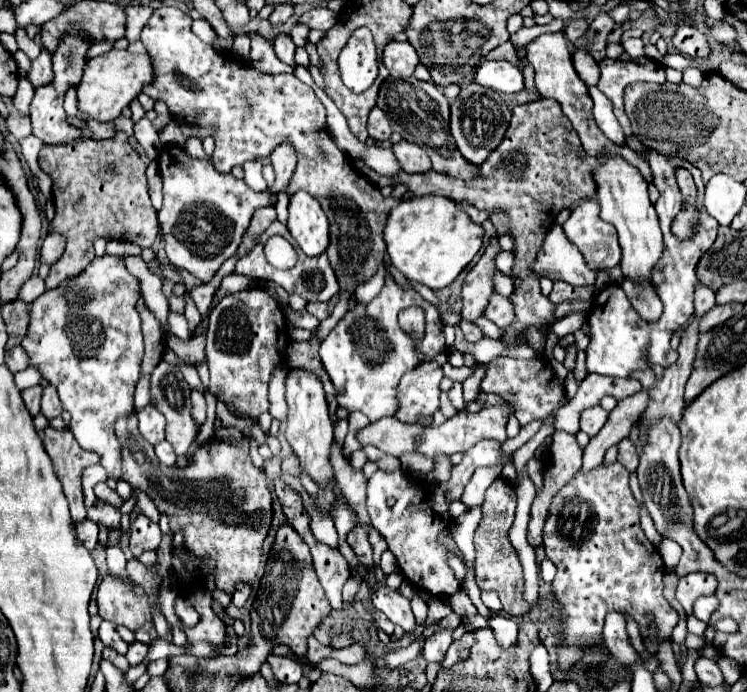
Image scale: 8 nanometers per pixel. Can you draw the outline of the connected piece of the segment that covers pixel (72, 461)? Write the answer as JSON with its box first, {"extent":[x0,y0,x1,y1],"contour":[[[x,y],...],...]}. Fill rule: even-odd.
{"extent":[45,429,99,523],"contour":[[[45,429],[45,451],[49,453],[55,473],[63,485],[63,491],[69,499],[71,517],[75,523],[81,523],[85,519],[85,507],[83,507],[83,491],[81,491],[81,473],[85,467],[99,463],[99,455],[93,451],[81,449],[69,429]]]}

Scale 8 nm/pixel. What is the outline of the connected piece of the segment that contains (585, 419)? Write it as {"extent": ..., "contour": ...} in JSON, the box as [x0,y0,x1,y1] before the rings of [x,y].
{"extent":[581,405,609,437],"contour":[[[599,405],[583,409],[581,411],[581,431],[585,431],[589,437],[595,437],[601,431],[603,423],[607,421],[607,415],[609,413],[605,409],[601,409]]]}

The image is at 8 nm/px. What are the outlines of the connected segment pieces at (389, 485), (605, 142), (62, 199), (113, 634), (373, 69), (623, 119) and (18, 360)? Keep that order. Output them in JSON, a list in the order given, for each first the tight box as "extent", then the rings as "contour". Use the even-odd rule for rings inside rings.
[{"extent":[367,439,503,595],"contour":[[[481,439],[475,447],[465,451],[465,457],[459,465],[453,467],[451,479],[447,483],[417,483],[413,487],[425,487],[425,489],[411,489],[409,477],[399,469],[393,475],[385,471],[377,471],[367,481],[367,511],[371,517],[371,525],[383,535],[383,539],[389,545],[389,551],[397,557],[397,565],[405,579],[409,579],[419,589],[425,589],[433,595],[453,595],[461,589],[461,583],[457,581],[453,569],[447,565],[447,547],[443,547],[437,541],[437,535],[449,521],[447,505],[449,497],[457,495],[461,497],[465,485],[469,483],[473,471],[481,465],[499,465],[503,461],[503,449],[501,443],[495,439]],[[387,497],[395,497],[397,503],[393,507],[387,507]]]},{"extent":[527,33,651,181],"contour":[[[547,33],[547,35],[539,35],[537,39],[533,39],[527,45],[527,59],[529,63],[535,67],[535,87],[539,91],[541,97],[551,97],[555,99],[563,113],[569,117],[569,121],[573,123],[573,129],[577,131],[583,149],[587,155],[597,157],[601,161],[607,159],[607,155],[619,155],[623,157],[629,165],[637,167],[639,173],[651,181],[651,171],[647,167],[647,163],[643,163],[643,159],[639,159],[639,155],[635,151],[631,151],[627,145],[617,145],[613,141],[609,141],[603,131],[597,127],[595,119],[593,119],[593,99],[589,95],[589,87],[579,79],[577,71],[573,69],[573,61],[571,61],[571,51],[567,49],[567,39],[563,33]]]},{"extent":[39,133,159,287],"contour":[[[125,133],[111,139],[79,139],[69,145],[47,145],[39,153],[39,167],[53,181],[55,217],[49,223],[51,233],[67,239],[65,251],[45,279],[47,287],[55,287],[79,275],[95,257],[93,241],[103,237],[125,239],[145,247],[153,247],[159,235],[157,211],[149,199],[149,185],[145,177],[145,163],[135,155]]]},{"extent":[99,621,128,655],"contour":[[[103,621],[99,627],[99,639],[103,641],[105,647],[115,649],[119,655],[126,655],[128,644],[119,637],[119,633],[115,631],[115,623],[111,621]]]},{"extent":[339,27,377,89],"contour":[[[359,27],[339,53],[339,69],[343,83],[353,89],[369,89],[377,77],[377,53],[371,31]]]},{"extent":[597,53,667,135],"contour":[[[627,53],[621,55],[619,59],[605,57],[599,63],[599,67],[601,67],[601,79],[597,83],[597,89],[611,99],[615,117],[619,119],[625,135],[631,135],[631,123],[629,123],[629,117],[625,115],[625,109],[623,109],[623,91],[629,83],[635,83],[635,81],[667,83],[665,67],[661,63],[655,63],[649,57],[633,59]]]},{"extent":[5,345,29,373],"contour":[[[17,345],[17,347],[5,357],[5,363],[7,363],[7,367],[9,367],[11,373],[23,371],[23,369],[27,369],[27,365],[29,365],[29,355],[27,355],[27,351],[25,351],[21,345]]]}]

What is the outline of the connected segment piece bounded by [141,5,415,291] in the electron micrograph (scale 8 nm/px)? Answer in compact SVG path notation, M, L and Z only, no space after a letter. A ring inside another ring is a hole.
M171 5L157 7L141 31L141 41L153 61L153 83L145 85L143 93L155 101L165 101L169 105L169 111L187 123L201 125L201 127L217 125L217 133L213 135L217 143L213 153L213 165L217 171L229 173L231 167L241 165L249 159L265 159L285 139L293 143L299 161L289 183L289 195L291 191L303 189L309 195L313 195L321 203L323 211L327 213L329 231L331 231L327 257L337 275L341 291L353 291L363 281L369 281L377 273L379 265L383 265L385 261L385 243L381 235L383 235L383 227L385 227L385 219L389 211L393 209L393 205L413 199L415 195L407 191L403 199L383 197L379 189L353 167L351 159L335 145L335 141L329 139L329 133L325 131L325 107L309 85L301 83L291 73L261 75L239 61L223 59L221 53L213 51L211 45L203 43L191 31L191 17L185 15L179 7L171 7Z

